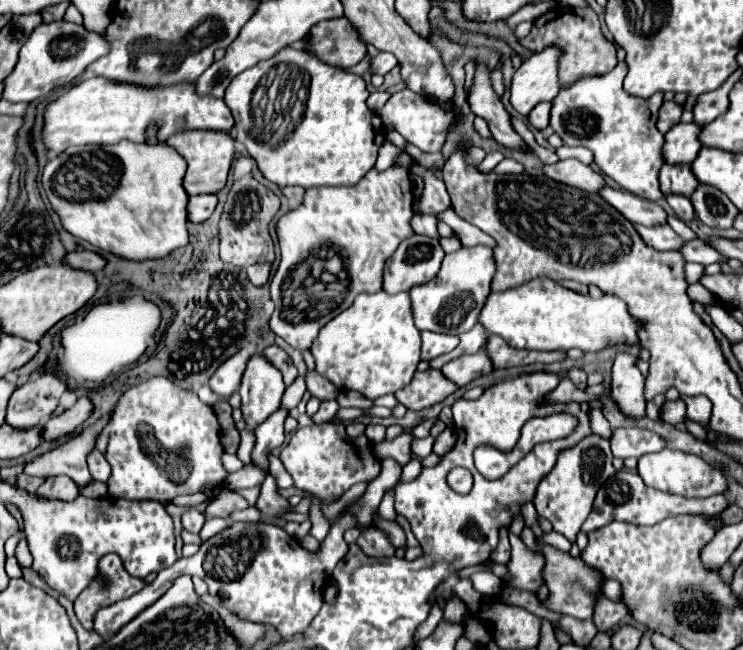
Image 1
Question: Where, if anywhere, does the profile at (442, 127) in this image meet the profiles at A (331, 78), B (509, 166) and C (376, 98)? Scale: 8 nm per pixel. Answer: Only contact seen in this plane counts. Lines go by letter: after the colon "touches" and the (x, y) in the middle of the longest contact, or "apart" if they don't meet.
A: touches (380, 120)
B: apart
C: touches (385, 102)

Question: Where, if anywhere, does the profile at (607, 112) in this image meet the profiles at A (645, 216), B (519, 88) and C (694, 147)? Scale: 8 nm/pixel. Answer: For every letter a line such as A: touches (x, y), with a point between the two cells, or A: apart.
A: touches (638, 195)
B: touches (556, 95)
C: touches (662, 149)

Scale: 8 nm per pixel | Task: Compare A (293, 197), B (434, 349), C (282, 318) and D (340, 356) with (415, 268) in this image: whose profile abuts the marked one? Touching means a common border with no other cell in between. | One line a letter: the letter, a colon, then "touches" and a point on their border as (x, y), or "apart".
A: apart
B: apart
C: touches (389, 258)
D: touches (393, 294)

